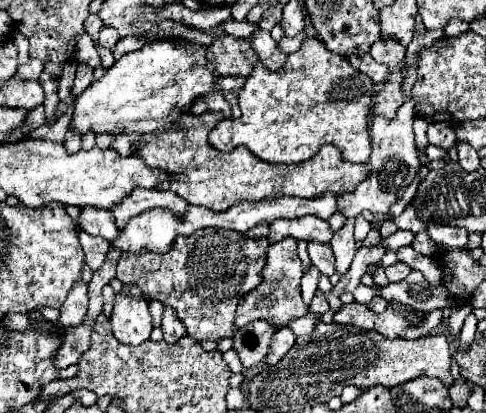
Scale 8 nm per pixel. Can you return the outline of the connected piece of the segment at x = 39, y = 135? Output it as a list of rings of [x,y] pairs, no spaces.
[[[72,106],[68,108],[68,112],[56,122],[56,124],[44,124],[40,128],[36,128],[32,134],[28,134],[26,138],[36,138],[36,140],[52,140],[52,142],[64,142],[66,136],[66,124],[68,124],[68,116],[72,114]]]

